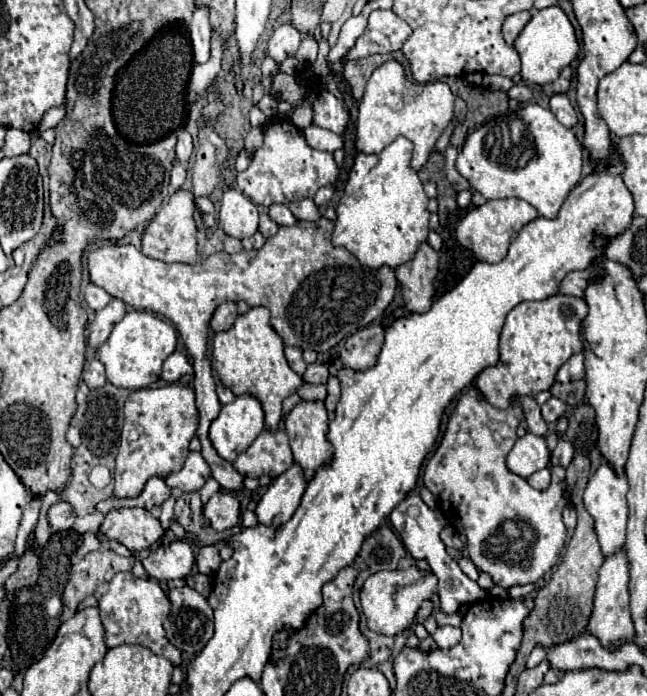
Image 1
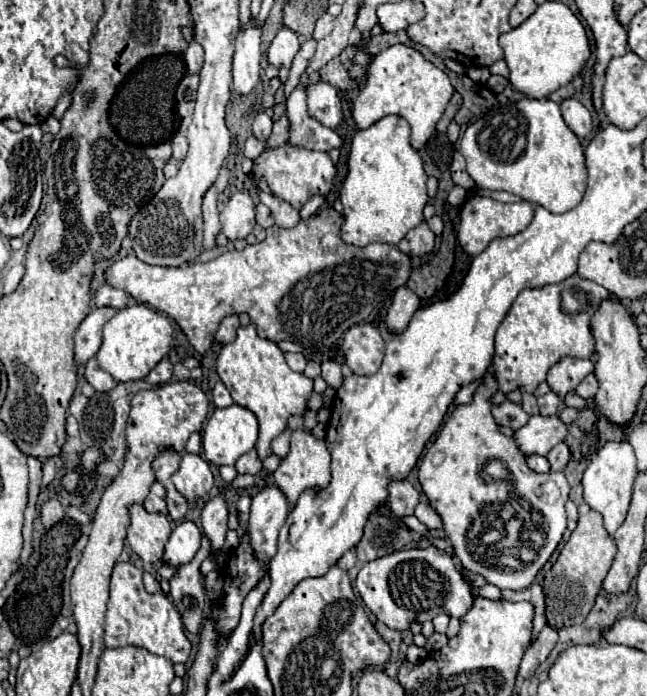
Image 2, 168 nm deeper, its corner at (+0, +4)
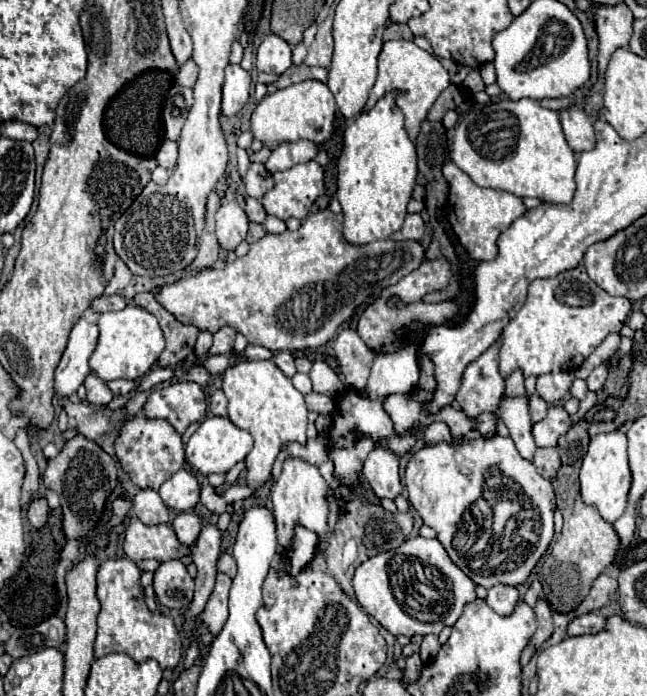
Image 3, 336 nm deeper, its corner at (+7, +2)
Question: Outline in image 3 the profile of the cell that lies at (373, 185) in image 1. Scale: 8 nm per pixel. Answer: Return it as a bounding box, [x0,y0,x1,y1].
[337,91,417,245]

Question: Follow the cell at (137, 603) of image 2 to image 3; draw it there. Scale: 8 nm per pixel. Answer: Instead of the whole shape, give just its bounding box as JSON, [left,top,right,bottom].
[95,559,181,669]

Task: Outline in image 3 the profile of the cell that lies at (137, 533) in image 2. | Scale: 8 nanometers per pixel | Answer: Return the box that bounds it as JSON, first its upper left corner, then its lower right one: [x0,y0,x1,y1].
[125,517,191,563]

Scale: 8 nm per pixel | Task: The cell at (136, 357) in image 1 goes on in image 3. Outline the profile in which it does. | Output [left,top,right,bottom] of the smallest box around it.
[89,305,165,381]

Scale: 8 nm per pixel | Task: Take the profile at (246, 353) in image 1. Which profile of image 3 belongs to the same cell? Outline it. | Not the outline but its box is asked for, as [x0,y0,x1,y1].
[223,361,307,501]

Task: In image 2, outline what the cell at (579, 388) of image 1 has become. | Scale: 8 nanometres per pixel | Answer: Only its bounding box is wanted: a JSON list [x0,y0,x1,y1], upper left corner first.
[574,375,598,399]

